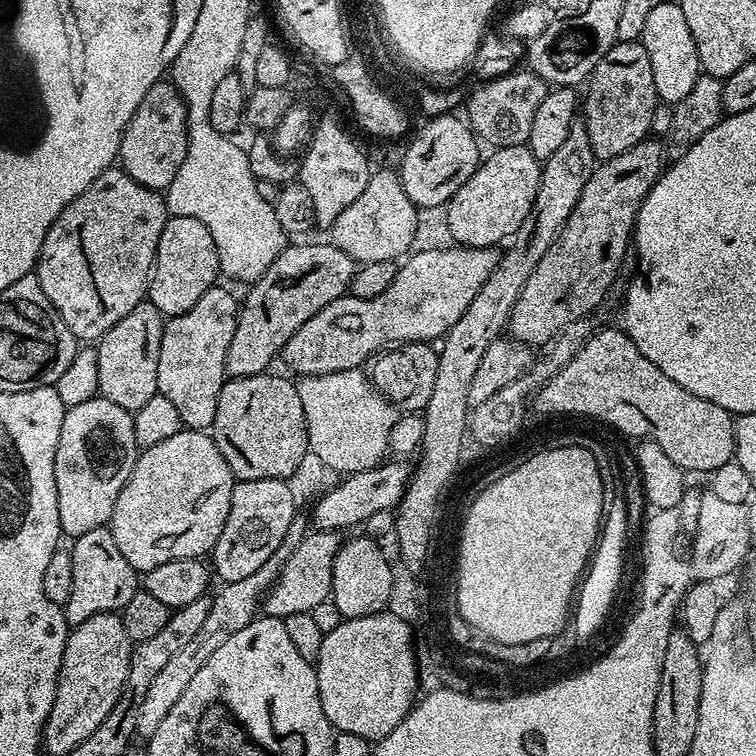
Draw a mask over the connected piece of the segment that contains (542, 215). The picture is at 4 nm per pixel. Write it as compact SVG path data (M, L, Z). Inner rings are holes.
M580 122L573 124L570 134L566 134L566 142L562 142L562 146L558 146L558 150L554 150L554 154L543 161L538 194L526 222L522 222L516 235L503 249L490 278L482 286L482 290L478 290L466 314L462 314L462 318L454 322L439 345L438 378L434 378L430 402L426 402L422 409L424 442L418 454L420 465L411 473L408 489L394 510L396 548L400 551L399 563L404 568L409 565L414 567L414 564L419 565L424 560L437 496L449 491L448 483L457 478L460 472L456 466L456 447L460 442L461 424L468 424L470 382L474 382L474 374L478 374L478 362L482 362L482 354L486 354L491 344L501 339L503 332L500 331L509 327L512 307L514 302L518 302L518 294L522 294L522 286L526 286L526 280L530 278L530 274L534 274L534 268L538 266L538 262L542 262L542 256L558 238L566 218L570 218L574 206L578 206L582 188L586 186L597 163L587 127Z

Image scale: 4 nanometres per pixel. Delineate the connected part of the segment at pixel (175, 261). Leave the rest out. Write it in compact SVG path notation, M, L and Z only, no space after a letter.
M169 215L166 226L162 230L162 238L158 238L156 247L156 260L152 263L152 275L148 282L147 299L164 317L177 316L206 290L210 290L217 283L216 276L221 275L218 262L218 246L214 246L214 238L210 238L210 230L198 222L198 218L186 218L185 216Z

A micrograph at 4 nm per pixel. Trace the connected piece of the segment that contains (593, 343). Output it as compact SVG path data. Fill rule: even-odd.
M604 328L601 332L600 329L593 331L592 337L585 342L582 350L578 350L578 354L574 354L574 358L570 358L570 362L566 362L566 366L562 366L562 370L554 378L550 378L540 387L534 397L535 407L540 407L544 412L573 412L576 416L589 416L590 419L601 420L604 424L613 424L618 431L625 432L628 436L636 436L637 441L654 440L658 446L662 446L662 450L666 450L667 456L688 474L712 472L723 464L731 465L736 454L736 421L733 413L727 412L722 406L714 406L714 402L706 402L706 398L698 398L698 394L690 394L690 390L678 386L678 382L674 382L670 374L662 374L662 370L658 370L658 366L654 366L654 362L650 362L650 358L646 358L646 354L642 354L638 346L634 346L627 332L616 328Z

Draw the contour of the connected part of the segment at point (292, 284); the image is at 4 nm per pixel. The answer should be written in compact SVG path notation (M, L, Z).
M308 242L289 243L270 262L270 266L260 279L251 281L248 293L244 300L239 301L238 311L236 313L236 325L234 326L234 342L230 342L228 351L228 363L226 372L229 377L234 376L253 376L259 372L269 371L273 366L272 359L279 357L283 353L286 342L297 332L302 325L310 322L318 310L330 306L340 296L345 295L351 289L352 275L357 270L357 263L342 250L338 250L335 244L325 242L325 244L304 244Z

